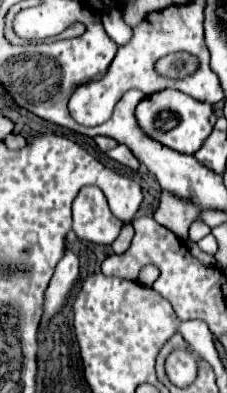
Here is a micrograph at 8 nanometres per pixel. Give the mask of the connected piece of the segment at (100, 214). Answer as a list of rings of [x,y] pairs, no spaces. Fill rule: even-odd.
[[[84,186],[74,200],[74,232],[80,240],[100,246],[112,244],[123,223],[112,216],[104,192],[96,186]]]

